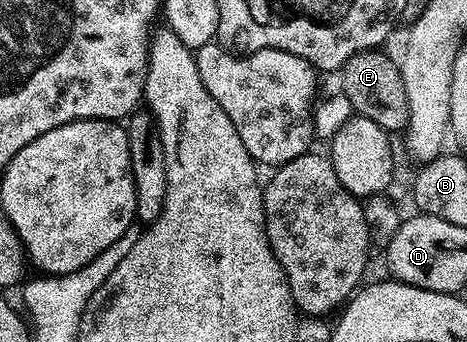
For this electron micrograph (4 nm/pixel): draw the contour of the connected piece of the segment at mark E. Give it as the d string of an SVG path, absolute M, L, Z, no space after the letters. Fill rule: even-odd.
M382 51L357 53L344 63L340 70L342 76L341 92L348 99L351 110L364 119L372 119L381 129L387 131L405 130L410 123L410 108L406 84L397 60L385 57Z

